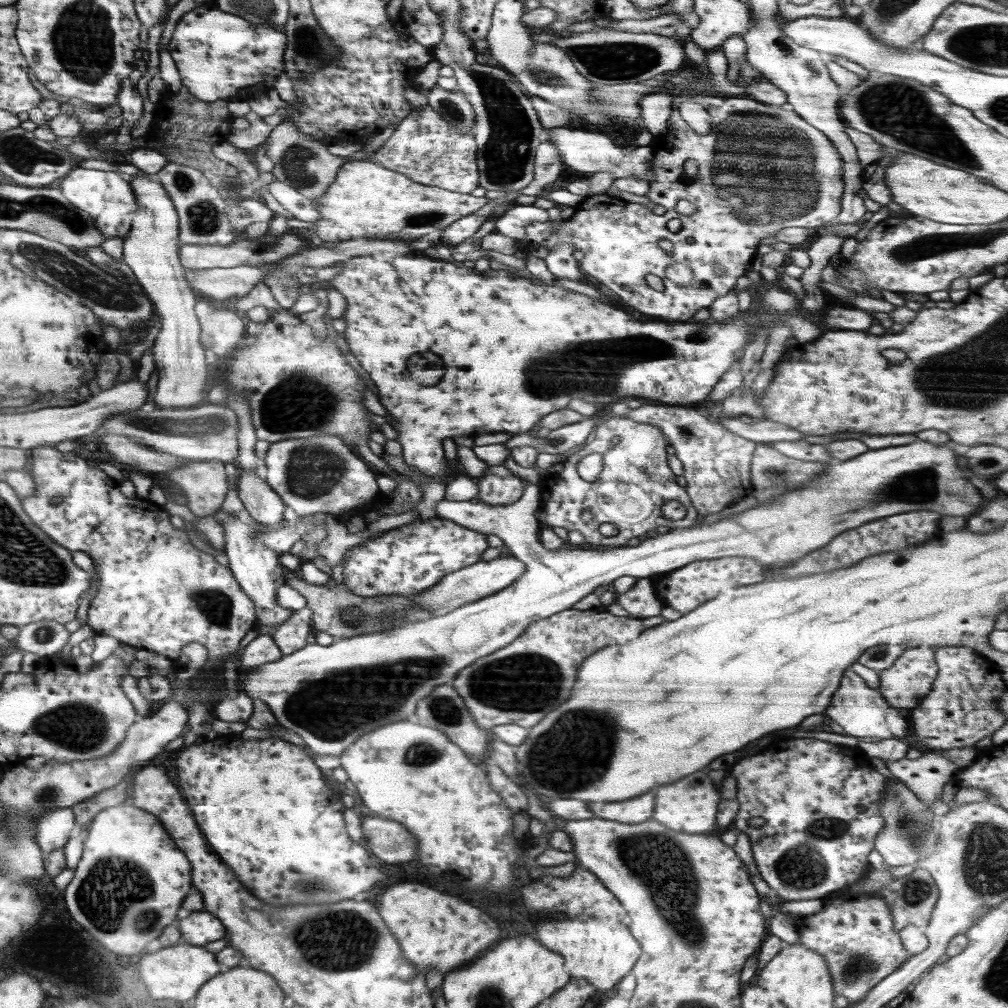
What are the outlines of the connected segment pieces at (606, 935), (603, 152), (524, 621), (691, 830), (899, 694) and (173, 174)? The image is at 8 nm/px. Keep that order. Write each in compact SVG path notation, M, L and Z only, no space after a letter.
M570 916L566 920L538 920L536 938L550 950L564 956L564 968L574 979L588 980L595 990L614 988L634 966L640 956L640 944L630 934L628 926L618 920L600 920L586 916Z
M551 128L546 130L546 140L556 146L560 150L562 156L562 163L568 164L570 168L578 173L592 172L610 172L613 177L622 178L627 176L635 176L643 178L644 180L651 179L652 171L652 149L648 150L650 146L638 146L630 153L624 153L622 148L614 146L612 140L604 134L598 132L586 132L586 130L568 130L568 128Z
M914 442L906 446L892 446L880 450L868 450L862 456L846 460L836 466L828 466L824 474L804 488L797 488L773 498L767 504L760 504L760 508L742 511L734 517L720 519L712 525L706 525L702 519L700 524L692 528L672 528L664 534L658 534L645 541L635 541L620 548L581 546L579 549L546 550L537 537L537 510L540 509L540 488L536 484L526 486L524 496L510 506L498 508L480 502L446 502L442 500L436 505L436 514L442 519L448 519L461 524L473 531L494 535L503 540L512 555L525 564L525 571L518 580L510 586L454 609L444 616L421 616L416 624L408 626L394 626L382 634L364 634L355 638L341 638L339 642L319 646L308 644L303 649L296 650L288 656L271 663L266 663L248 671L246 676L240 676L240 688L250 698L264 700L272 710L278 724L296 732L307 745L312 755L341 756L348 746L367 732L376 730L384 724L392 724L398 720L415 714L416 702L430 694L437 686L450 684L456 674L475 663L482 656L488 656L497 650L508 647L520 636L530 624L534 624L548 616L558 614L572 607L581 598L594 592L598 586L612 583L620 576L634 576L636 578L650 578L652 575L674 571L699 560L710 560L722 557L743 556L753 558L762 564L770 562L792 562L809 552L822 548L832 538L841 532L856 528L863 524L894 516L896 512L914 512L926 510L950 516L970 516L983 508L984 498L980 490L964 478L962 470L956 466L956 452L946 446L934 446L926 442Z
M694 772L692 776L686 776L678 780L676 784L660 786L656 792L656 808L654 808L654 820L658 820L665 827L672 828L676 832L688 834L700 834L712 830L716 826L716 817L721 796L719 790L714 788L712 780L706 772Z
M934 646L910 648L890 668L879 672L877 690L892 708L912 712L922 702L922 699L932 691L932 684L936 681L938 671L938 663L934 662Z
M169 162L155 174L169 194L179 216L179 244L222 245L236 240L236 231L226 216L228 204L217 187L210 185L208 179L197 169Z

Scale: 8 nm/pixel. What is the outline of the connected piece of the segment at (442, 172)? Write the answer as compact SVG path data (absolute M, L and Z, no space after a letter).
M423 105L412 111L395 128L384 145L374 153L371 162L404 174L410 180L426 186L443 188L450 192L469 194L478 188L479 173L476 161L477 145L473 133L456 134L446 121L430 106Z

